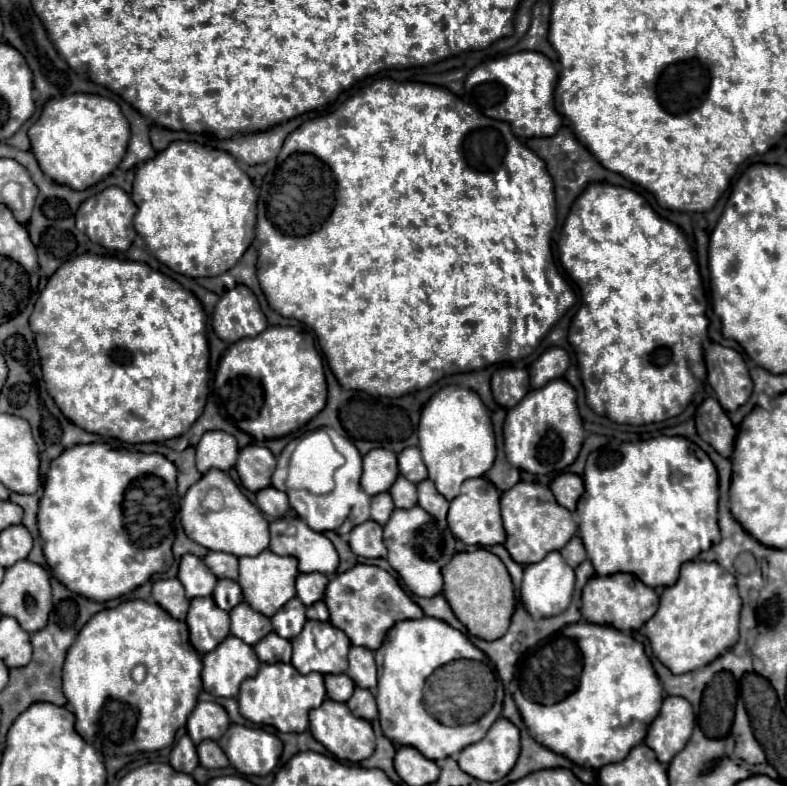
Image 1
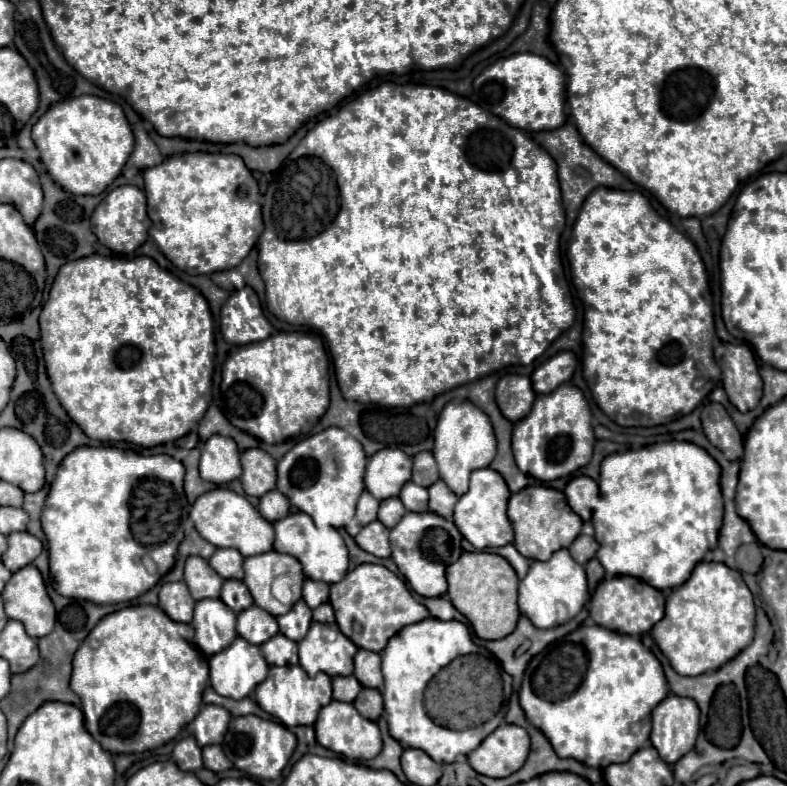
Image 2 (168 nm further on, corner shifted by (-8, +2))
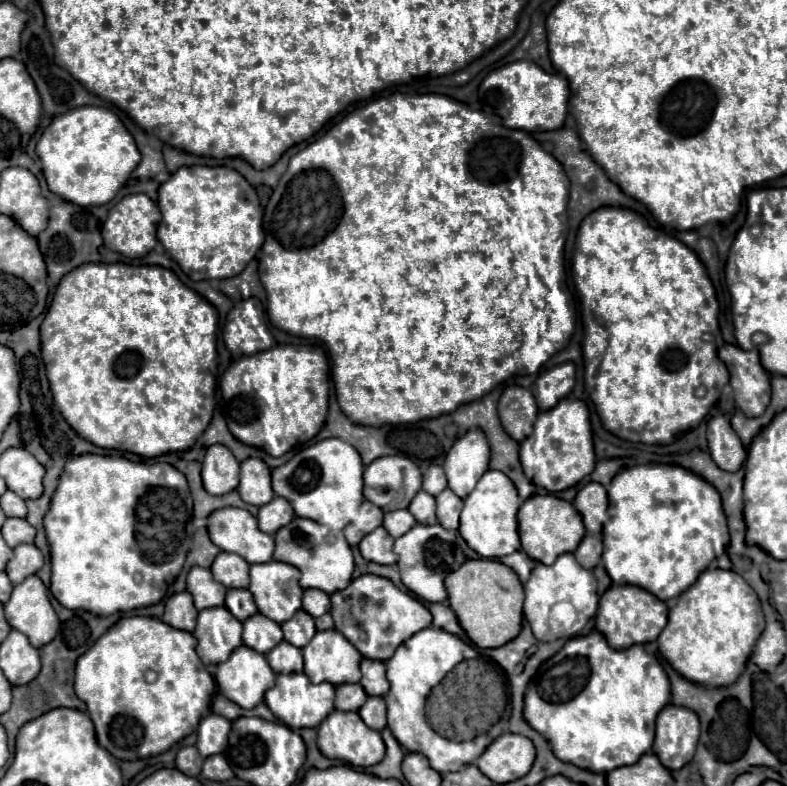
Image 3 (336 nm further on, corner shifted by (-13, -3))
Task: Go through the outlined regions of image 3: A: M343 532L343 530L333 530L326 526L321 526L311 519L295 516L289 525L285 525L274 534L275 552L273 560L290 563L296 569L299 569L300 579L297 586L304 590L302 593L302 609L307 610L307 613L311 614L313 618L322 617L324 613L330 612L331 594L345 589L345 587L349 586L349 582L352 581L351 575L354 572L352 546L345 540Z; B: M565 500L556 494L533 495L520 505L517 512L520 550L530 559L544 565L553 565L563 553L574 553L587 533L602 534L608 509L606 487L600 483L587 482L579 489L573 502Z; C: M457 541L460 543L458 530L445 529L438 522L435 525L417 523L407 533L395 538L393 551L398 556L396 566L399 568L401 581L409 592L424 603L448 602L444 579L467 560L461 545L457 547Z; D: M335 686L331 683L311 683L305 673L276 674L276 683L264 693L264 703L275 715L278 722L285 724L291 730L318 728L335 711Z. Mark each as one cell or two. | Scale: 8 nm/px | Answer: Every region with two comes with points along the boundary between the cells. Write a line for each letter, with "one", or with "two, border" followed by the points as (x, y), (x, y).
A: two, border (304, 590), (306, 588), (318, 588), (330, 595)
B: two, border (572, 502), (581, 517), (587, 532)
C: one
D: one

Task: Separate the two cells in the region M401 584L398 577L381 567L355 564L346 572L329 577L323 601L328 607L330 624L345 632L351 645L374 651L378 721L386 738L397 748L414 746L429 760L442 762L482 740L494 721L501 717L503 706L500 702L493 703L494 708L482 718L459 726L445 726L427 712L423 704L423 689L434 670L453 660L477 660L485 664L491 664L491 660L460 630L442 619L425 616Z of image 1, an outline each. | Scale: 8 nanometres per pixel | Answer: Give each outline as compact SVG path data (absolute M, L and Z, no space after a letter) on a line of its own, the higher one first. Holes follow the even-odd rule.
M364 563L355 564L341 574L331 575L323 599L328 607L330 624L345 632L351 645L378 650L386 633L396 622L425 616L422 608L401 584L398 577L381 567Z
M431 616L417 619L401 620L390 627L378 650L374 651L376 664L377 693L376 706L379 711L380 729L398 748L414 746L429 758L442 762L447 757L456 757L461 750L478 742L488 733L489 728L502 715L503 706L494 704L482 718L471 724L445 726L429 714L423 704L423 689L426 679L438 667L453 660L477 660L491 664L485 652L474 646L470 639L460 630L447 622Z

